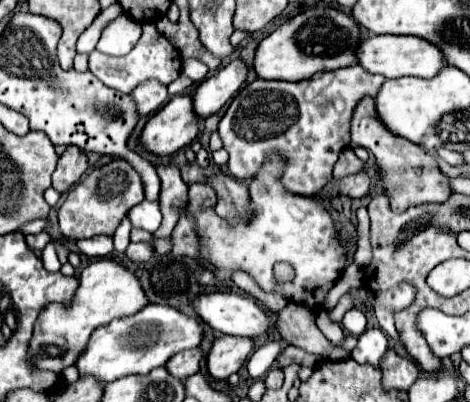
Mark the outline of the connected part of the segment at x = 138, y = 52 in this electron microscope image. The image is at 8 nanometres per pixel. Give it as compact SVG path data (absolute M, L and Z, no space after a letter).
M143 22L143 34L141 34L139 42L135 44L135 48L133 48L127 56L105 56L105 54L93 50L93 52L89 54L89 70L91 70L105 86L115 88L115 90L121 92L121 94L131 94L131 92L139 86L139 82L145 82L145 80L151 80L151 78L159 80L159 82L165 84L165 86L171 84L171 82L179 76L179 72L181 72L181 56L179 56L179 52L175 52L175 46L155 28L153 22Z

